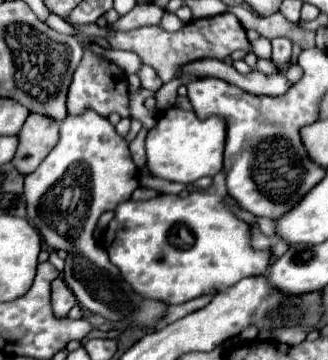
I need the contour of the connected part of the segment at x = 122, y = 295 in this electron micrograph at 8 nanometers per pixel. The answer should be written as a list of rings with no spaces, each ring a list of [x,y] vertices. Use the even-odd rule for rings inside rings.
[[[90,108],[78,116],[68,114],[60,122],[60,142],[24,180],[28,220],[38,228],[48,248],[66,248],[70,252],[62,276],[78,304],[112,322],[126,320],[142,328],[156,328],[166,306],[134,296],[120,278],[118,268],[110,264],[106,252],[92,238],[100,214],[130,200],[134,188],[138,188],[138,168],[132,162],[126,140],[116,134],[108,118]]]

